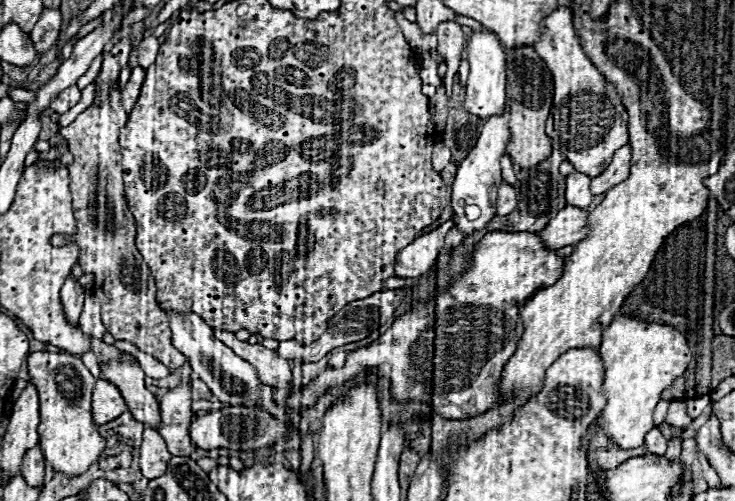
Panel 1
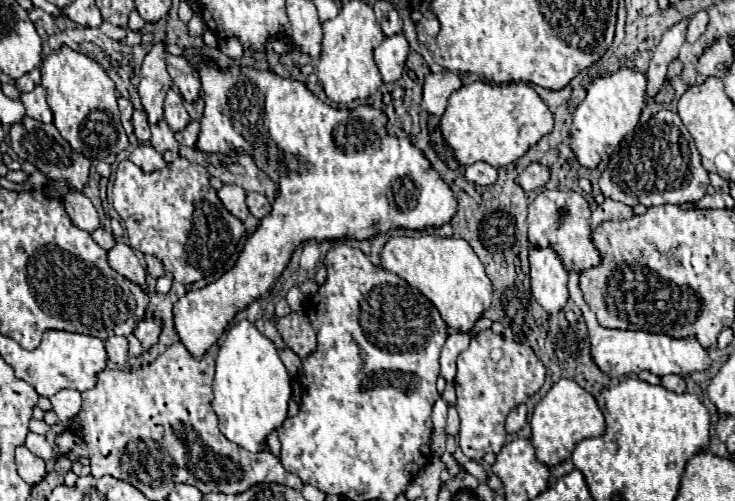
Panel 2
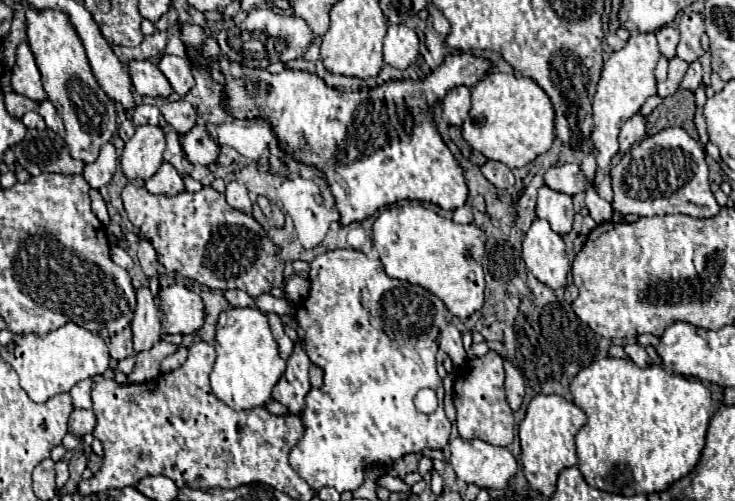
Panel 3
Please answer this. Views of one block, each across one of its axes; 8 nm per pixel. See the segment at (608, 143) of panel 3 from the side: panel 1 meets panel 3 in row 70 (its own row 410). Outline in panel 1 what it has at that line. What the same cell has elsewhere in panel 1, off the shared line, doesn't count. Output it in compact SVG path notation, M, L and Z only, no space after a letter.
M616 316L604 332L604 340L598 348L604 366L604 394L608 398L602 410L602 432L612 438L620 450L640 448L644 436L654 428L652 412L660 402L664 388L684 374L688 362L692 360L690 346L686 338L674 328L662 324L646 324L630 316Z

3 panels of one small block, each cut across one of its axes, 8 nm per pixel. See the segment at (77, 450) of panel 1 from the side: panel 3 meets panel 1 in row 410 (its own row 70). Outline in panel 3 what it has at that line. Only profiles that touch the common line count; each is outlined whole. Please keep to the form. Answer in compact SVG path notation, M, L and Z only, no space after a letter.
M28 6L26 18L28 18L28 44L36 58L38 70L42 74L48 100L54 104L54 108L64 120L66 126L64 140L70 148L70 156L90 164L98 158L100 148L106 142L110 142L110 138L118 130L114 102L106 96L106 92L96 82L84 46L76 30L72 28L68 16L54 10L36 12Z

